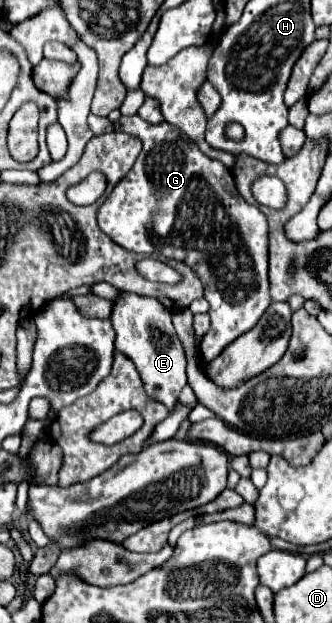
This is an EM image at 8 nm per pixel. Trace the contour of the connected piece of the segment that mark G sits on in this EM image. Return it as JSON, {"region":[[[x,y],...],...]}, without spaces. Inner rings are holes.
{"region":[[[145,121],[145,151],[103,201],[97,223],[127,251],[163,255],[195,271],[211,305],[211,329],[199,345],[203,361],[213,361],[231,341],[255,327],[271,303],[265,215],[245,205],[221,161],[203,155],[195,141],[167,121],[157,125]]]}

